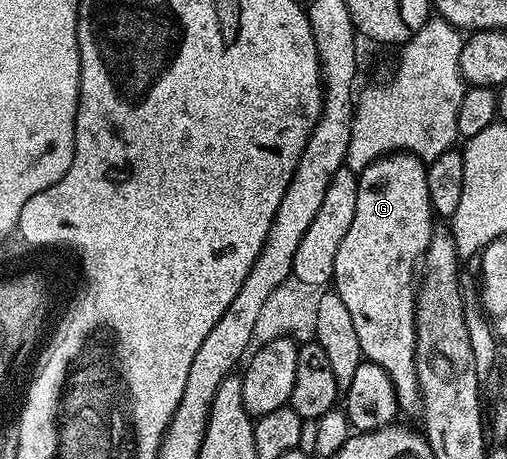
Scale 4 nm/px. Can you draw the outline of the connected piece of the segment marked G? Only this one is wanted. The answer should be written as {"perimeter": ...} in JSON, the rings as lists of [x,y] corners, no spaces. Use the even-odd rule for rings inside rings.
{"perimeter":[[[407,153],[387,154],[374,160],[364,171],[358,175],[358,205],[354,205],[354,221],[350,221],[350,229],[346,229],[346,237],[342,237],[342,245],[338,245],[338,254],[334,257],[334,273],[332,283],[337,295],[342,297],[346,309],[350,309],[350,318],[354,321],[354,330],[358,332],[358,345],[362,345],[364,359],[374,365],[382,365],[394,385],[396,394],[396,406],[401,412],[412,415],[421,410],[420,386],[418,385],[418,373],[416,372],[416,292],[418,290],[418,268],[421,266],[424,254],[434,234],[432,219],[434,212],[430,205],[430,193],[426,189],[426,173],[428,167],[423,159]]]}

